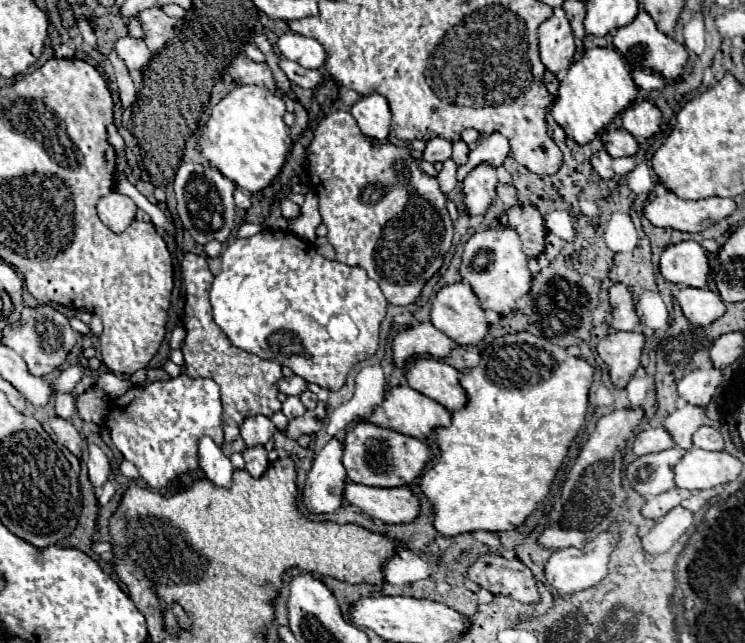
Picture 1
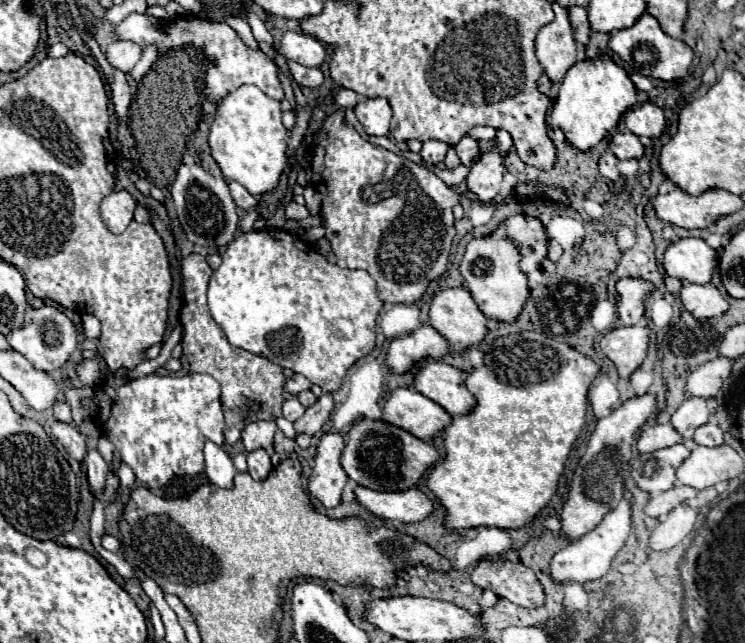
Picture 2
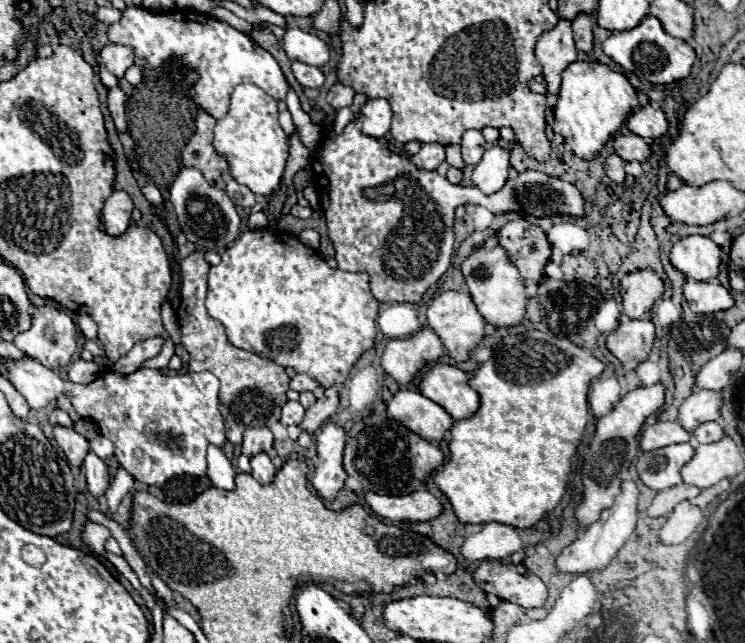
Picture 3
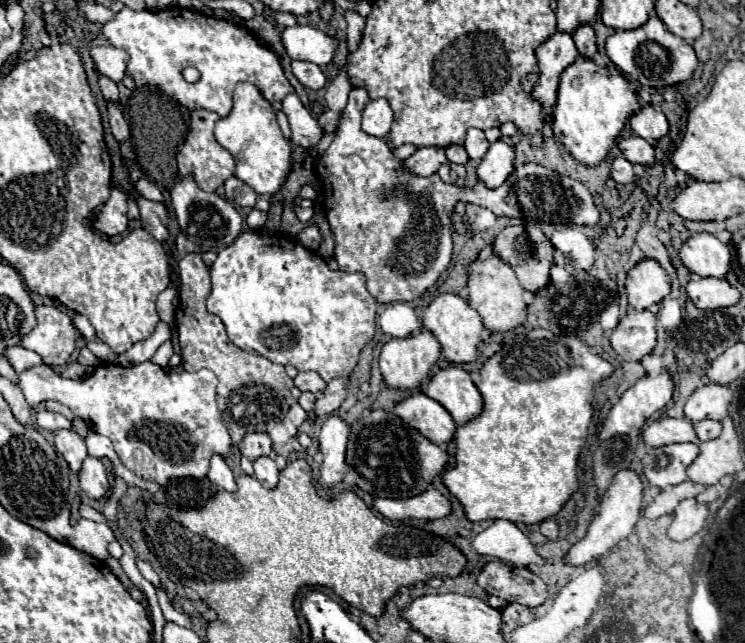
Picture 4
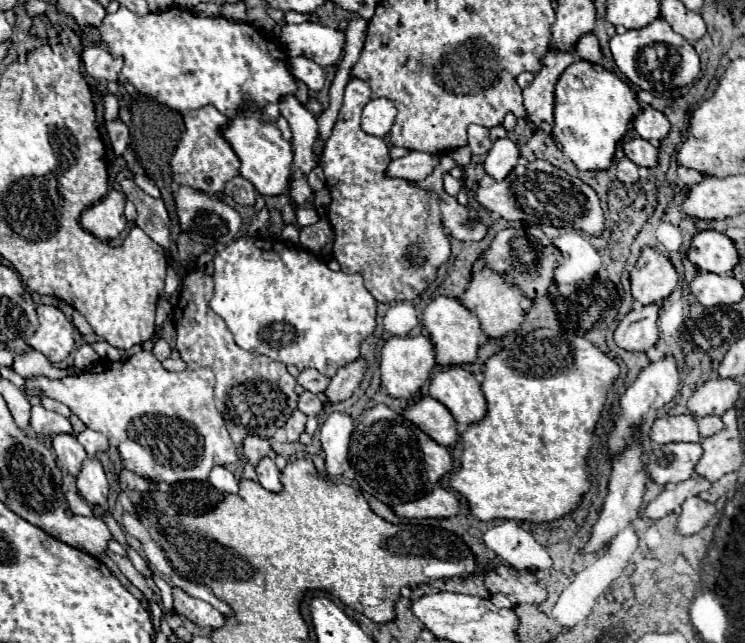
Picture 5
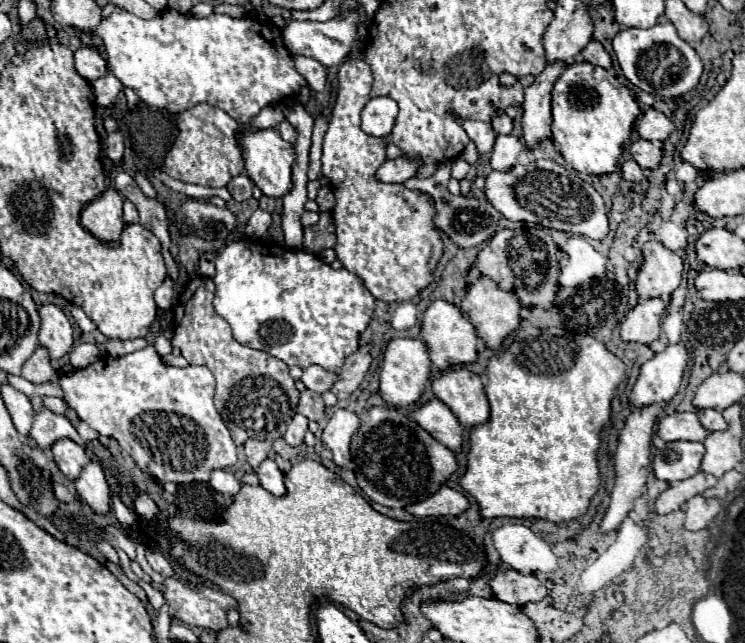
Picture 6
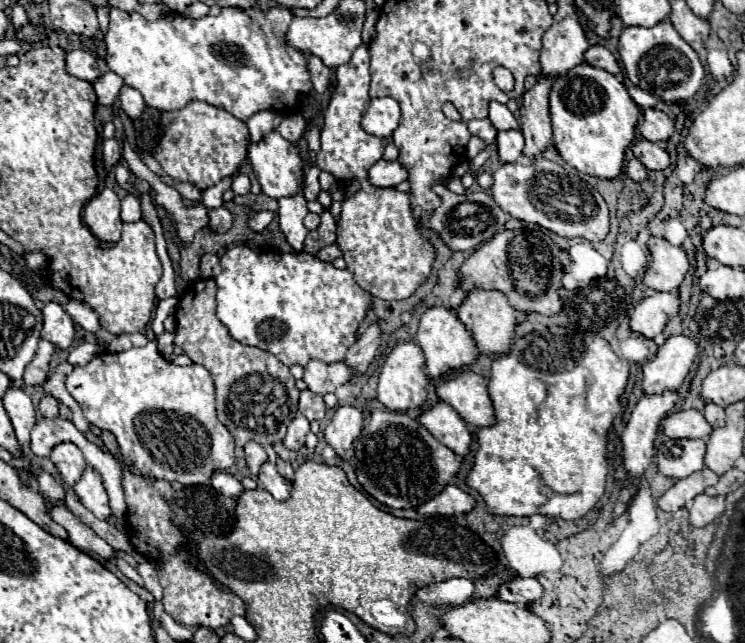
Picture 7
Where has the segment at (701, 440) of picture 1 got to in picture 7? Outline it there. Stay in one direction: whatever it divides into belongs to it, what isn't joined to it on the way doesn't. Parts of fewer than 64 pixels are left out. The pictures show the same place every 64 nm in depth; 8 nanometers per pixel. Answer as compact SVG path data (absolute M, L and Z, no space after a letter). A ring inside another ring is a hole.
M706 404L704 408L704 416L708 420L708 424L712 428L722 428L726 422L724 422L724 408L716 406L716 404Z

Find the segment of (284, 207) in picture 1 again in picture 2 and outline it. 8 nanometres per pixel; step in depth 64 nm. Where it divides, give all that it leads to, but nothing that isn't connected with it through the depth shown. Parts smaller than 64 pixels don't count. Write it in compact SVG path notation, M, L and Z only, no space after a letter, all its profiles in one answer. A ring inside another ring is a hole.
M290 202L290 204L286 206L286 218L292 218L292 220L304 220L304 218L308 218L308 216L310 216L308 210L306 210L304 206L296 204L296 202Z

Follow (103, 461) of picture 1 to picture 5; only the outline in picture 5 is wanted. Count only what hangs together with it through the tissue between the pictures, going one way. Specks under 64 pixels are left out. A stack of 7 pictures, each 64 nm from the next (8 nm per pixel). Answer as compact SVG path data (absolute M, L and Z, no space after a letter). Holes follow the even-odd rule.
M88 458L84 462L84 466L78 474L76 486L78 486L80 494L86 498L86 502L104 506L104 502L108 498L108 480L106 480L104 468L98 462L98 458Z

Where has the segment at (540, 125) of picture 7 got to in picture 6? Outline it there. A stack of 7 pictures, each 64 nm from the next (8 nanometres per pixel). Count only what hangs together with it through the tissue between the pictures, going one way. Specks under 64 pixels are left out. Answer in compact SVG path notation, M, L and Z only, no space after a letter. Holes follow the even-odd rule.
M558 60L556 64L546 64L544 72L536 76L536 80L524 90L524 104L522 104L522 130L526 148L534 148L540 140L550 136L552 124L552 86L556 78L564 72L566 64Z

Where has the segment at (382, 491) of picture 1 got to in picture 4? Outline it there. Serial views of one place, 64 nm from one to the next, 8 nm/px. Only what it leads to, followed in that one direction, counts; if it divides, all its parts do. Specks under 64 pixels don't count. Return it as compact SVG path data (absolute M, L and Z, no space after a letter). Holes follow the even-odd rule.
M428 488L426 492L406 500L374 498L374 508L388 520L436 520L450 514L450 502L434 488Z

